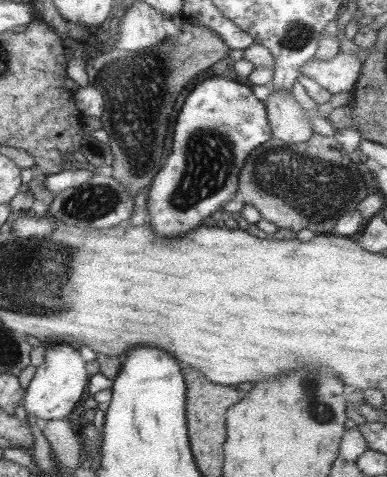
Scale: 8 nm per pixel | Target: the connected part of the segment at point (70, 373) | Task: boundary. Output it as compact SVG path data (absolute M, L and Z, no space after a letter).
M61 342L44 345L43 362L35 368L24 396L24 409L35 415L39 423L50 419L63 420L71 413L75 403L81 399L89 377L85 371L85 360L76 346Z

